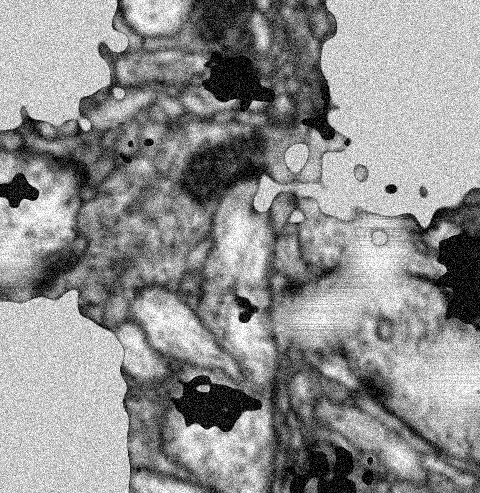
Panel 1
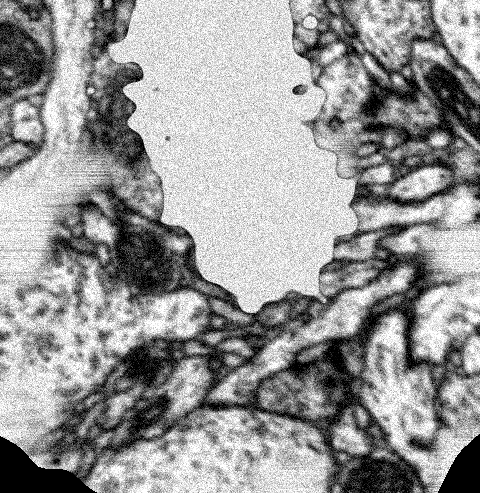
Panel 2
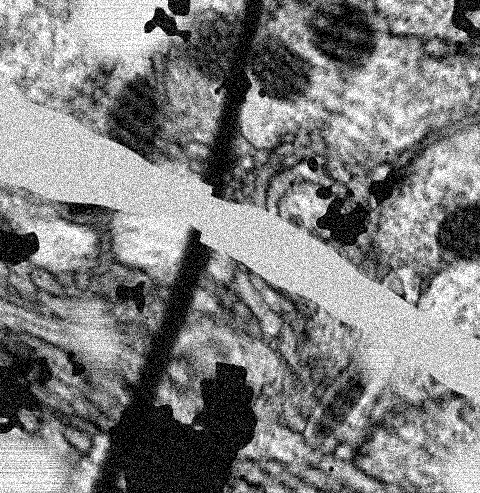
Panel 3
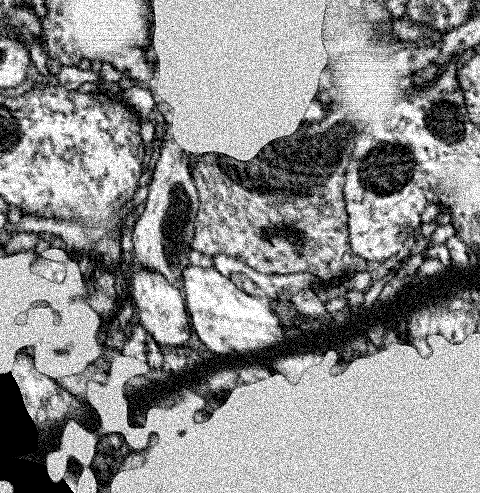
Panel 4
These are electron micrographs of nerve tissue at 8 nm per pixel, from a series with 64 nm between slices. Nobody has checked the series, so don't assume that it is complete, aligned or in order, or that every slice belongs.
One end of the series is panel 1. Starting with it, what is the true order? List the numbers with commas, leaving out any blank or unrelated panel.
1, 4, 3, 2

